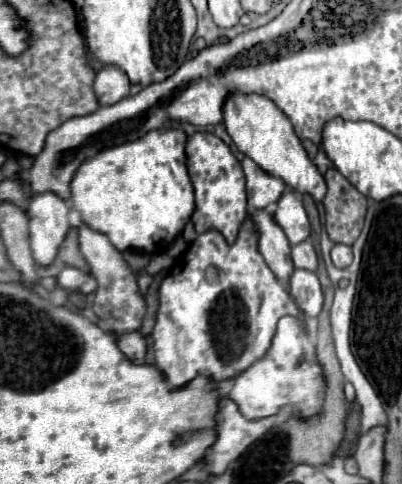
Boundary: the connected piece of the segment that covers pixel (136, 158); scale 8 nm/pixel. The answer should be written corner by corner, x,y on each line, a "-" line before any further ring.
153,130
139,140
101,150
97,156
85,160
71,180
73,208
89,228
103,232
119,252
129,248
149,254
165,252
183,232
195,208
193,184
185,166
185,142
187,136
183,130

